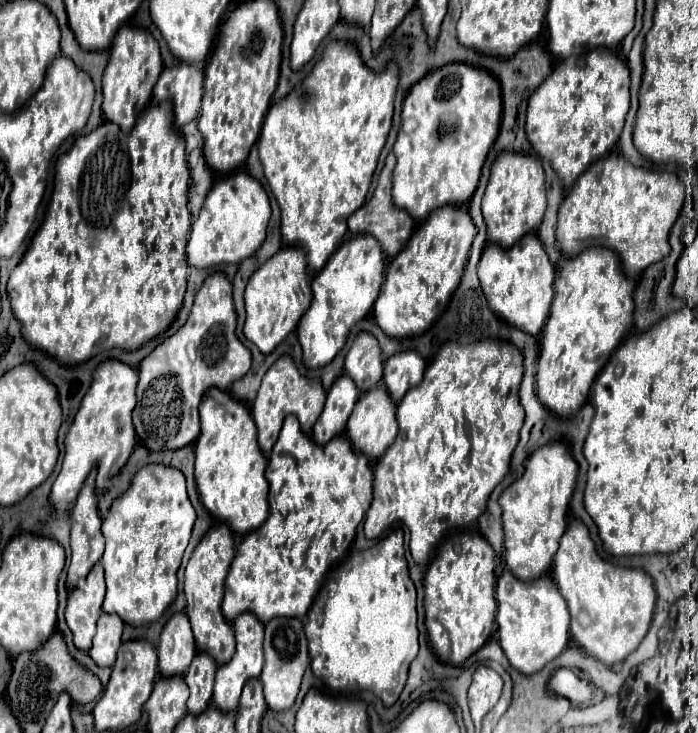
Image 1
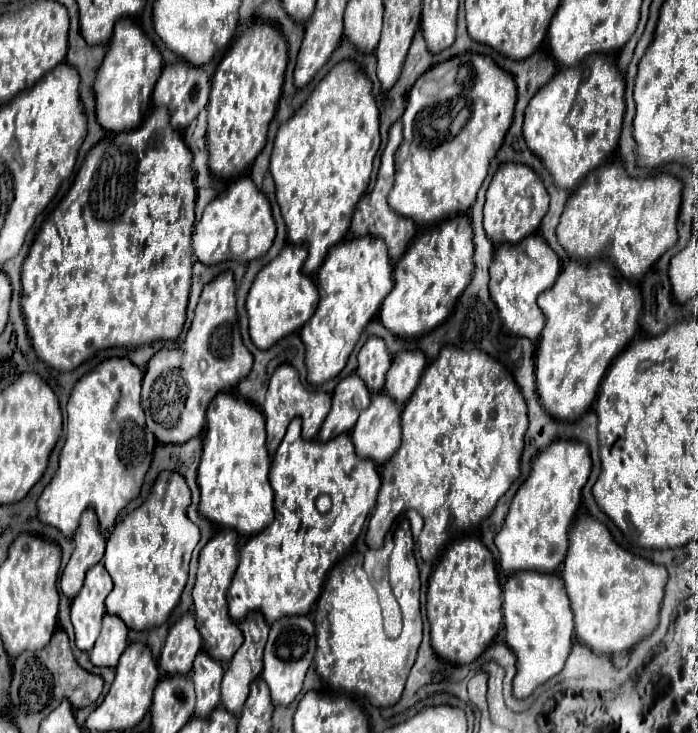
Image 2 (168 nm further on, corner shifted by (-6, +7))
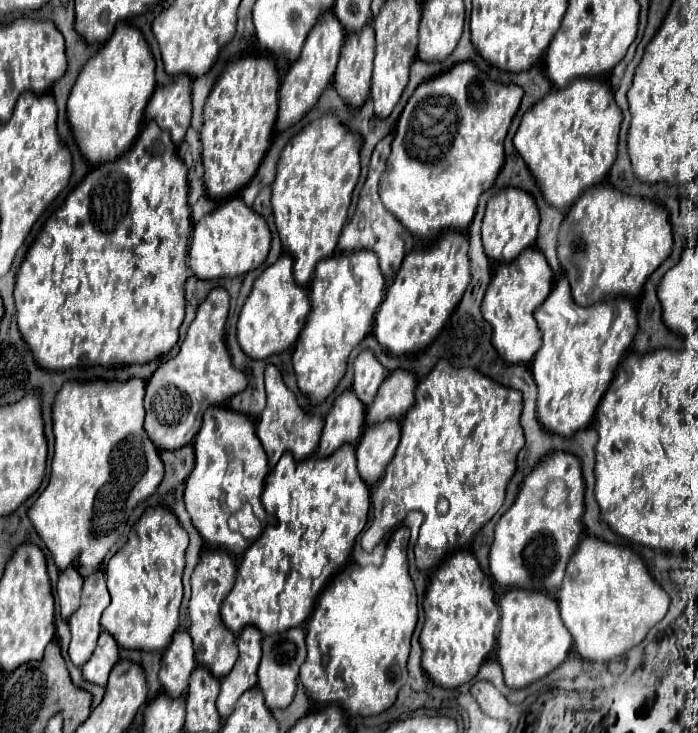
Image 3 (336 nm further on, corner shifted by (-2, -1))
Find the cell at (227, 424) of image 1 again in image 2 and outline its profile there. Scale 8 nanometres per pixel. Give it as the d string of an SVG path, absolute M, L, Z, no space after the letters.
M220 392L212 398L206 418L204 448L198 466L198 514L212 524L220 524L244 536L254 536L262 532L274 516L274 492L268 482L270 454L266 450L264 416L250 402Z

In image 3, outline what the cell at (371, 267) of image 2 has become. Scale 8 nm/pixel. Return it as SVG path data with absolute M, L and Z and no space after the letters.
M372 250L340 252L316 266L310 288L312 312L308 314L306 326L292 354L298 388L308 394L314 404L322 402L342 380L350 352L372 330L374 314L384 298L384 292L386 280Z

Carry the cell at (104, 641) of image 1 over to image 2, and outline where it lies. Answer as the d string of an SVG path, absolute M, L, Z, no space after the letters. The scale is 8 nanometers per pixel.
M106 614L102 620L102 632L90 652L90 660L94 666L116 668L124 648L128 646L128 628L118 616Z

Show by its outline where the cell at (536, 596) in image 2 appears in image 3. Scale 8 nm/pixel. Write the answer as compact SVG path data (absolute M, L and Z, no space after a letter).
M510 588L500 598L500 632L498 632L498 662L504 670L504 682L510 690L522 690L536 680L556 670L572 648L572 636L560 620L558 604L542 592L524 592Z

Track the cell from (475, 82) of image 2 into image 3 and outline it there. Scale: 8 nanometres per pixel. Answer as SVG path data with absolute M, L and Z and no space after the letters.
M460 62L450 70L422 82L396 124L388 168L380 178L380 200L404 228L418 238L436 238L442 230L466 230L476 214L480 194L490 188L504 164L504 138L520 106L522 88L498 84L474 62Z

